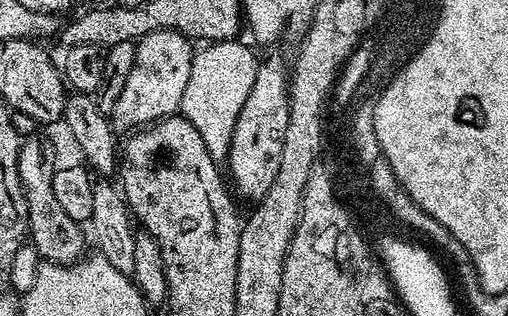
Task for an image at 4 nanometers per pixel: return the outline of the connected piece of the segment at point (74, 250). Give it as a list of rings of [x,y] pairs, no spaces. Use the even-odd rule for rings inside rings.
[[[25,138],[18,153],[18,177],[24,186],[24,196],[28,206],[28,235],[30,243],[36,246],[41,260],[50,263],[71,265],[85,254],[84,235],[81,224],[75,223],[62,209],[62,204],[54,198],[52,178],[56,167],[48,156],[48,151],[39,143],[39,138]]]

